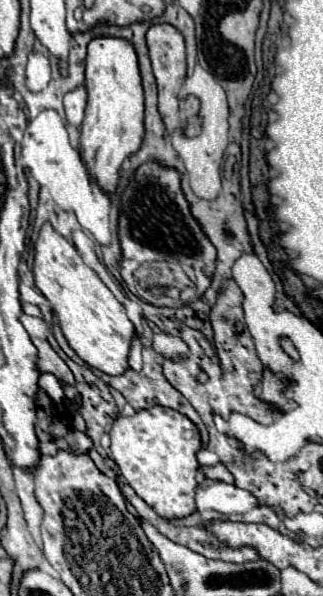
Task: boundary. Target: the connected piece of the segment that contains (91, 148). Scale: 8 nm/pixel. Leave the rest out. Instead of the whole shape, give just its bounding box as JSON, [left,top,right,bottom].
[81,38,143,194]

